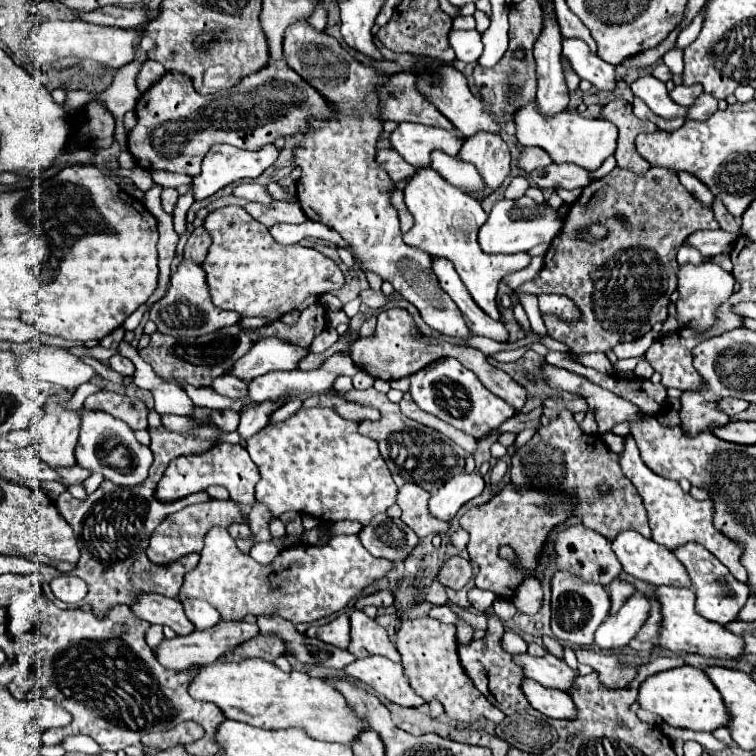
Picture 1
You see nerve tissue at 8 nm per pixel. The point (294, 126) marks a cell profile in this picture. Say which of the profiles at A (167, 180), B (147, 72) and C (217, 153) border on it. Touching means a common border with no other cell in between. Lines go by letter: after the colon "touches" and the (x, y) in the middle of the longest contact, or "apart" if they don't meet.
A: touches (173, 172)
B: touches (154, 82)
C: touches (233, 146)

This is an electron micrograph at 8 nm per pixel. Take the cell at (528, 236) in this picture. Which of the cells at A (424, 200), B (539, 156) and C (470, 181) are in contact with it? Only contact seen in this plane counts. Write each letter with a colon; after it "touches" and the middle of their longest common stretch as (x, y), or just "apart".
A: touches (493, 253)
B: apart
C: apart

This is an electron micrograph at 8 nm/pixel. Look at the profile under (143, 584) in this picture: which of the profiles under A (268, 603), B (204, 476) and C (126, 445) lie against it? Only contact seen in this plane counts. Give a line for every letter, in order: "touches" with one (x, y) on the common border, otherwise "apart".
A: touches (185, 573)
B: touches (165, 471)
C: touches (140, 482)

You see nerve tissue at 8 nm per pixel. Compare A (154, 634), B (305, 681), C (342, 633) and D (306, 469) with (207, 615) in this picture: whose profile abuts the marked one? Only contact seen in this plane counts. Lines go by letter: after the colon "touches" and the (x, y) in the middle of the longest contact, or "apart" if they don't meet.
A: apart
B: apart
C: apart
D: apart

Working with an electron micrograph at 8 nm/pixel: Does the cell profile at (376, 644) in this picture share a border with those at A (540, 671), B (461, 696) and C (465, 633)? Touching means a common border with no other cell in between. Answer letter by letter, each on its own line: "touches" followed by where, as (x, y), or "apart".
A: apart
B: touches (397, 650)
C: apart

